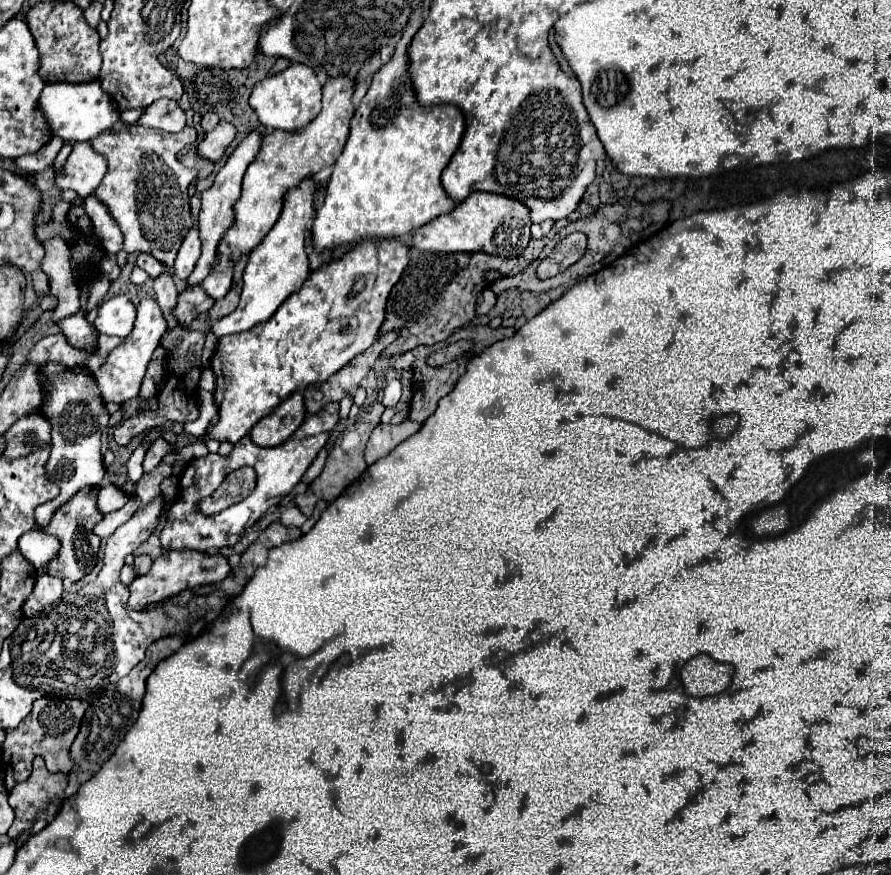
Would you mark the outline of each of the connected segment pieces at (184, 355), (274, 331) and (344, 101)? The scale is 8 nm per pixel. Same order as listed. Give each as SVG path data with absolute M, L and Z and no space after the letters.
M181 325L169 329L163 335L161 345L167 351L167 379L165 379L165 383L159 391L159 407L155 411L151 411L151 409L139 411L135 417L123 419L113 431L115 441L119 445L127 445L135 435L139 435L139 433L143 433L151 427L161 427L167 419L177 421L177 423L197 419L197 415L199 415L197 393L199 393L199 377L201 377L201 371L203 371L203 363L201 363L203 343L205 343L205 333L203 331L187 329L187 327L181 327Z
M365 239L351 253L339 261L327 263L313 271L299 293L293 293L269 321L255 325L249 331L225 335L219 339L217 351L211 361L211 369L217 377L215 403L219 409L219 421L207 427L207 439L237 443L251 427L275 407L279 407L291 393L305 391L309 385L325 383L353 357L361 355L377 339L377 329L385 319L385 305L393 285L399 281L407 267L407 245L399 239Z
M337 77L337 81L327 81L323 85L323 109L315 117L313 125L305 129L305 133L281 133L279 129L273 131L271 135L263 137L261 151L255 157L255 161L249 165L245 177L243 177L243 191L237 203L233 205L235 221L223 235L217 247L217 259L211 265L209 277L201 283L203 291L219 301L225 297L231 289L233 281L233 267L235 261L241 255L251 253L263 237L271 231L275 225L281 205L283 205L283 195L287 189L297 187L307 175L319 173L323 167L335 165L347 135L349 135L349 121L353 117L353 105L351 105L351 93L353 93L353 81L345 81L345 77Z

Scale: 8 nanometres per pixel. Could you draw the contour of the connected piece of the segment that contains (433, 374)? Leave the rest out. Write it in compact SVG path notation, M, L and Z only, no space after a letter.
M413 361L413 399L411 399L411 419L423 423L429 413L437 409L439 399L449 393L449 383L437 379L437 369L429 367L425 361Z

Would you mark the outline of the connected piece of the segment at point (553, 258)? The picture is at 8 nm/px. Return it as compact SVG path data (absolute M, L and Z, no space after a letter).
M571 233L557 247L553 253L543 261L543 277L555 277L557 273L565 271L573 263L577 263L587 247L587 237L583 233Z

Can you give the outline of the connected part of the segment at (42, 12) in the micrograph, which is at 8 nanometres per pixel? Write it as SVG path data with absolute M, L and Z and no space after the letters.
M43 1L31 7L25 19L39 49L41 79L47 79L47 83L55 81L89 83L99 77L101 69L99 33L85 21L81 7L77 7L73 1Z

